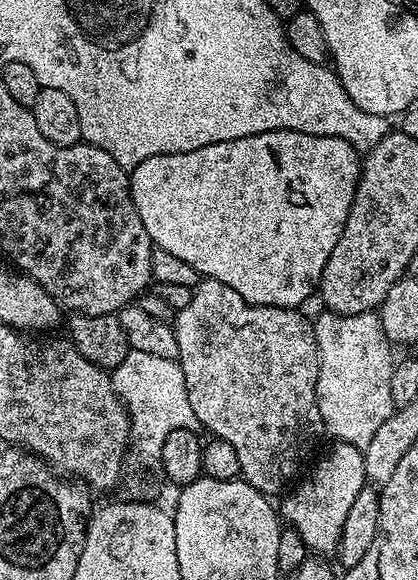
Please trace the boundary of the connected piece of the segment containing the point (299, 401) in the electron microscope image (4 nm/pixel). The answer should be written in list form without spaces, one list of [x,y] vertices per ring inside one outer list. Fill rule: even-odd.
[[[209,277],[200,280],[199,284],[192,289],[189,304],[175,314],[173,328],[177,335],[179,366],[185,375],[185,391],[189,391],[189,407],[193,407],[193,415],[197,415],[200,426],[204,430],[207,428],[211,432],[212,438],[229,443],[229,447],[233,447],[233,451],[237,451],[239,477],[242,480],[257,487],[257,491],[268,495],[279,493],[283,488],[286,490],[304,472],[305,466],[303,467],[303,464],[308,460],[307,465],[312,460],[313,454],[311,455],[311,452],[314,451],[319,436],[324,436],[325,433],[321,411],[317,407],[317,391],[315,390],[317,371],[319,370],[319,352],[317,351],[317,335],[312,318],[310,316],[307,318],[299,309],[250,305],[244,297],[237,295],[237,291],[233,291],[233,287],[225,287],[225,283]]]

